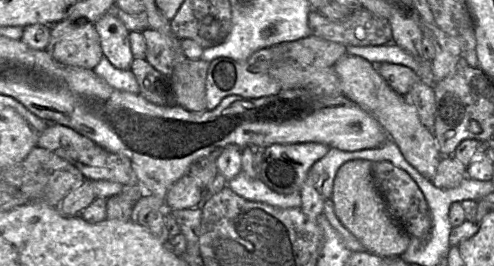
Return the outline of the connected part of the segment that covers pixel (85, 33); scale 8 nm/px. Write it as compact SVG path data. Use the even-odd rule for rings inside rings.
M61 20L50 29L46 48L57 62L93 70L103 57L100 38L92 23Z

